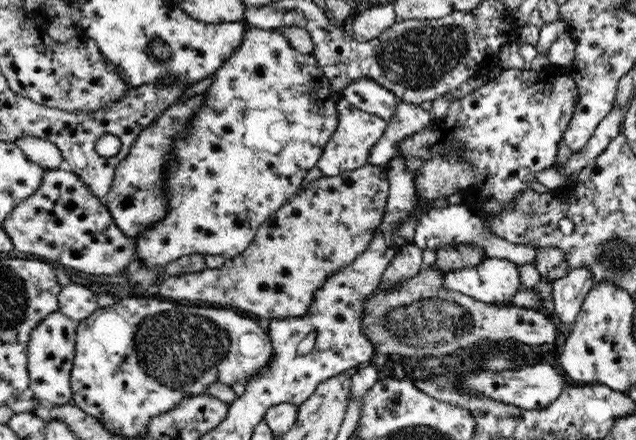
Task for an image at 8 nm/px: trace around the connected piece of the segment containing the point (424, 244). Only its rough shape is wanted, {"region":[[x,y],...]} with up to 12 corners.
{"region":[[449,205],[420,215],[421,251],[475,244],[486,257],[534,265],[537,250],[484,228],[469,207]]}

